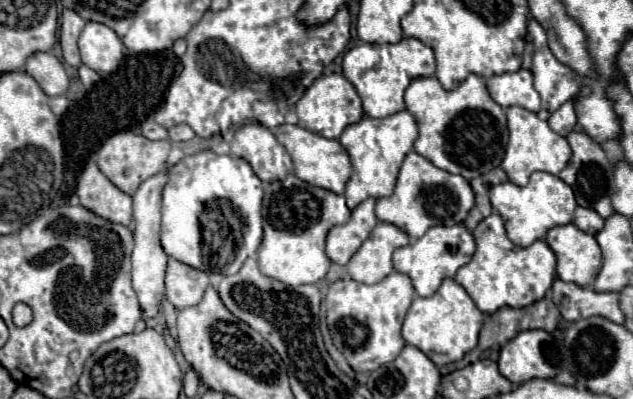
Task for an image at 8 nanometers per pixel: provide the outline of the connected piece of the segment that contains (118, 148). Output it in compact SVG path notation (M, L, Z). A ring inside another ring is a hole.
M120 131L112 135L96 153L96 161L100 171L124 193L134 195L138 185L146 179L150 179L154 173L160 173L166 167L166 157L170 153L170 141L150 141L142 135L136 135L132 131Z

